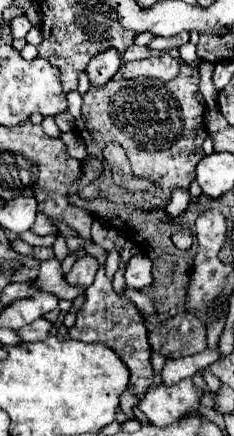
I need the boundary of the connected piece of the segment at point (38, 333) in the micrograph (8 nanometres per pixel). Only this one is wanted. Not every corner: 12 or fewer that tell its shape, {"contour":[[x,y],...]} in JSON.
{"contour":[[45,318],[19,328],[23,342],[45,340],[51,322]]}

